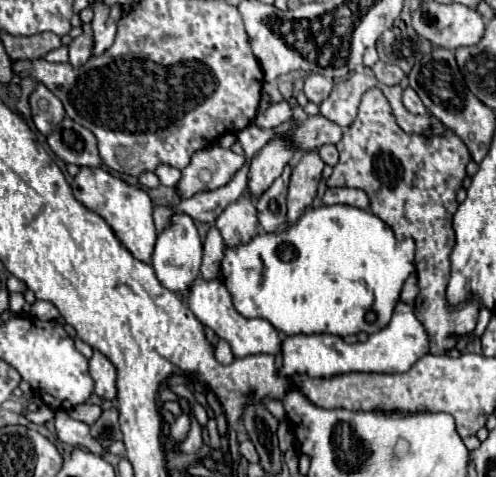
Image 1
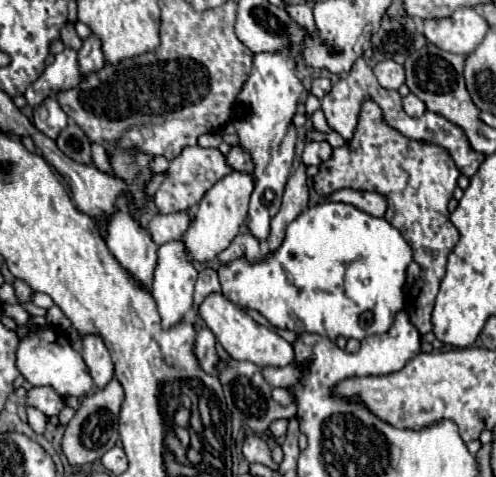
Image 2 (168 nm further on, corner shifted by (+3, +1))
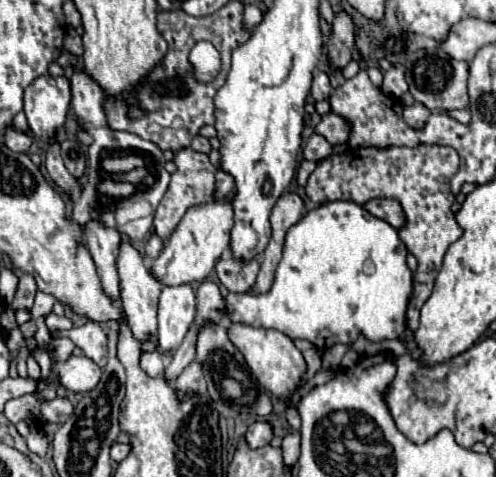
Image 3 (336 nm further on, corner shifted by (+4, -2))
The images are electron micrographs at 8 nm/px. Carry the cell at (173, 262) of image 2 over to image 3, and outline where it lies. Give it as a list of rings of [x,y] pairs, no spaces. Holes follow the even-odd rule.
[[[190,285],[162,287],[158,303],[158,345],[166,357],[180,347],[196,309],[196,297]]]

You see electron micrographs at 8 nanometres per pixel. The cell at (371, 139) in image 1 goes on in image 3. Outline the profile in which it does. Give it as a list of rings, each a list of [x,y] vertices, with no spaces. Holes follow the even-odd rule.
[[[418,145],[418,147],[358,147],[348,149],[342,155],[332,153],[316,165],[316,171],[308,177],[306,195],[322,205],[328,201],[354,201],[358,205],[372,197],[396,199],[402,209],[406,223],[398,231],[400,239],[418,259],[418,271],[414,273],[414,291],[408,303],[406,321],[412,331],[420,325],[420,309],[428,301],[434,289],[436,275],[442,267],[446,249],[462,237],[454,213],[450,211],[454,195],[450,191],[450,179],[458,171],[458,153],[444,145]]]

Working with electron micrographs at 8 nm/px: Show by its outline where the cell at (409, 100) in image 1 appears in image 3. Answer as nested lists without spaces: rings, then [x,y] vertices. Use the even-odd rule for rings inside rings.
[[[414,103],[414,105],[410,105],[410,107],[404,107],[404,119],[406,119],[406,123],[408,123],[410,127],[414,127],[414,129],[424,127],[428,115],[430,115],[430,111],[428,111],[422,103]]]

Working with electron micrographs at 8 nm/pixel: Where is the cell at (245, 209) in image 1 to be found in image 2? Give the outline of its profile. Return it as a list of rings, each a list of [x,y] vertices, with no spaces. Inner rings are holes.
[[[245,232],[243,236],[235,236],[229,248],[225,248],[217,258],[221,264],[231,264],[231,260],[235,258],[247,258],[249,262],[259,262],[261,260],[259,242],[249,232]]]

